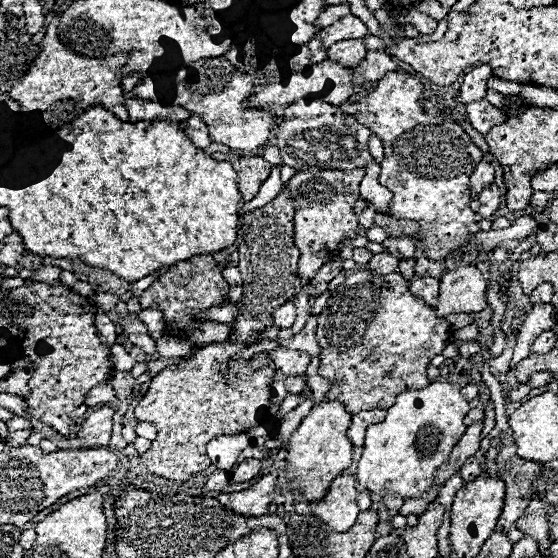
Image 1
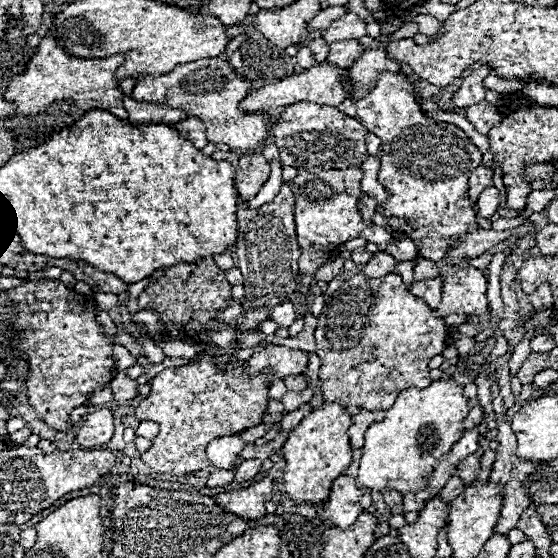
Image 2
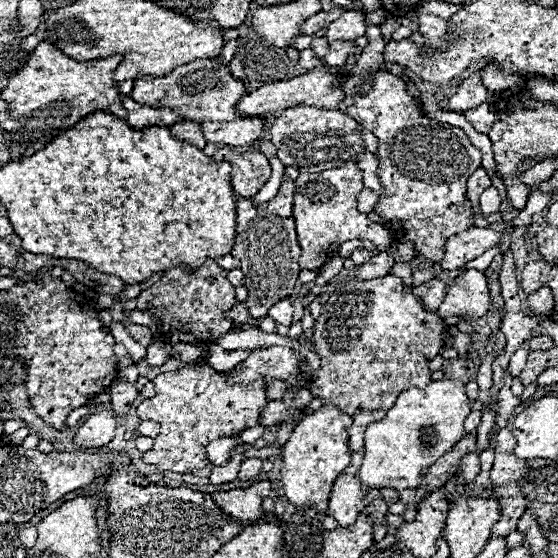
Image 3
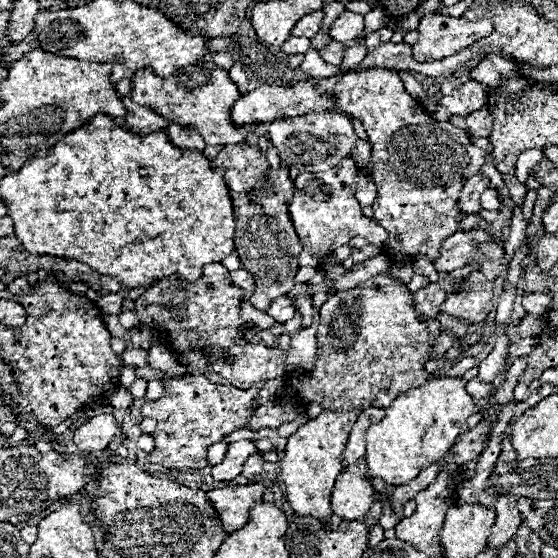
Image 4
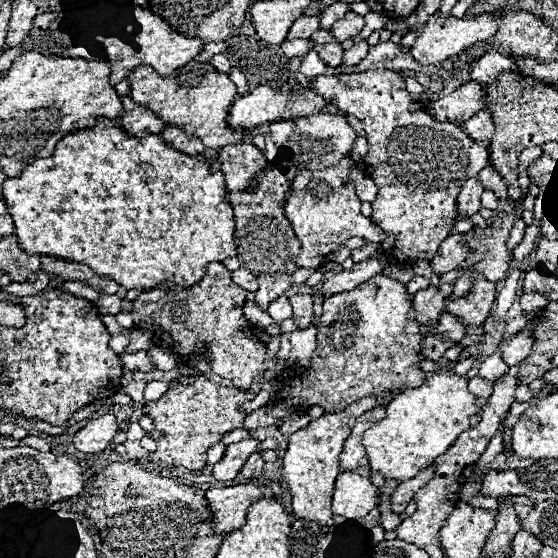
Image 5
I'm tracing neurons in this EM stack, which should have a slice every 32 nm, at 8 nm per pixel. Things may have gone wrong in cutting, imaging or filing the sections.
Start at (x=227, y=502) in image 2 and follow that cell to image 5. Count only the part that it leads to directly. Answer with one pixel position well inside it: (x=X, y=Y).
(x=228, y=505)

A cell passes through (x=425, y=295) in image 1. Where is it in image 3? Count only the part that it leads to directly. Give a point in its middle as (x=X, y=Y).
(x=432, y=294)

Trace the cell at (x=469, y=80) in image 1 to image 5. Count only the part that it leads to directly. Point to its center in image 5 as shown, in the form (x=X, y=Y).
(x=459, y=107)

